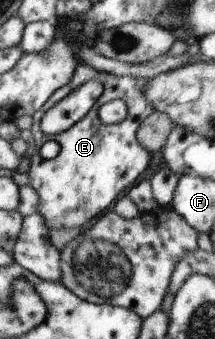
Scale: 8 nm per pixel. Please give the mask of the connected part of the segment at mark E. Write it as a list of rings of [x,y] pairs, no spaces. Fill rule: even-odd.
[[[77,63],[71,80],[55,90],[39,110],[32,114],[30,132],[36,148],[30,158],[27,186],[37,193],[37,213],[44,218],[48,230],[57,227],[87,226],[104,211],[110,210],[118,197],[135,182],[135,178],[147,170],[151,154],[137,142],[136,130],[140,122],[154,110],[154,106],[144,97],[144,86],[148,80],[146,77],[118,77],[95,70],[90,64]],[[85,81],[100,82],[103,89],[101,98],[83,118],[66,131],[55,136],[42,133],[40,129],[42,114]],[[115,98],[125,102],[127,117],[120,123],[105,125],[99,121],[97,109],[101,104]],[[47,140],[53,140],[59,145],[58,154],[52,159],[42,159],[37,151]]]

